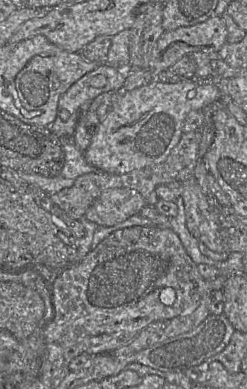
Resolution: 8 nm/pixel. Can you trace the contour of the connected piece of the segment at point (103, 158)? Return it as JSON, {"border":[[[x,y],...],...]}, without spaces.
{"border":[[[192,78],[188,80],[183,80],[177,83],[163,83],[161,81],[153,82],[145,86],[130,90],[130,91],[110,91],[117,92],[114,93],[114,100],[111,109],[109,110],[106,117],[98,125],[95,130],[90,145],[83,152],[86,162],[98,170],[108,172],[111,174],[125,174],[133,170],[142,169],[151,165],[155,165],[164,161],[167,156],[170,154],[171,150],[178,144],[183,134],[183,125],[187,116],[193,111],[201,111],[210,107],[211,105],[217,105],[217,102],[223,100],[222,94],[215,83],[211,80],[198,80],[197,78]]]}

